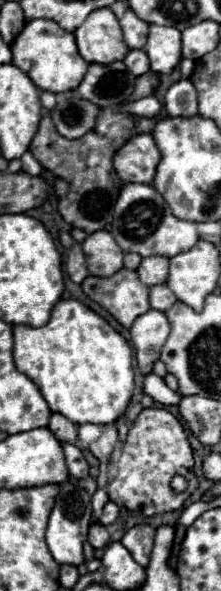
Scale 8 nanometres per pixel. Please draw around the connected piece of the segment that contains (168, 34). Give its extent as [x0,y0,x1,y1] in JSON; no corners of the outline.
[145,24,181,74]

